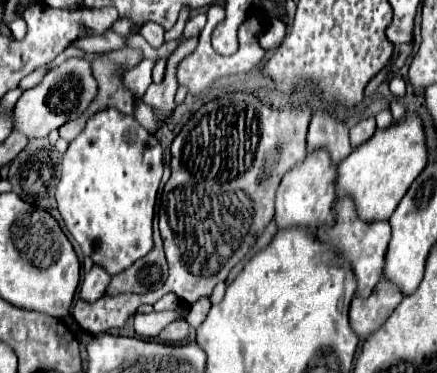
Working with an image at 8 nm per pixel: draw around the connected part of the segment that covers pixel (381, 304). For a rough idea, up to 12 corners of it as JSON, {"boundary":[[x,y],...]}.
{"boundary":[[381,279],[367,299],[353,299],[349,323],[367,339],[393,313],[401,289]]}

